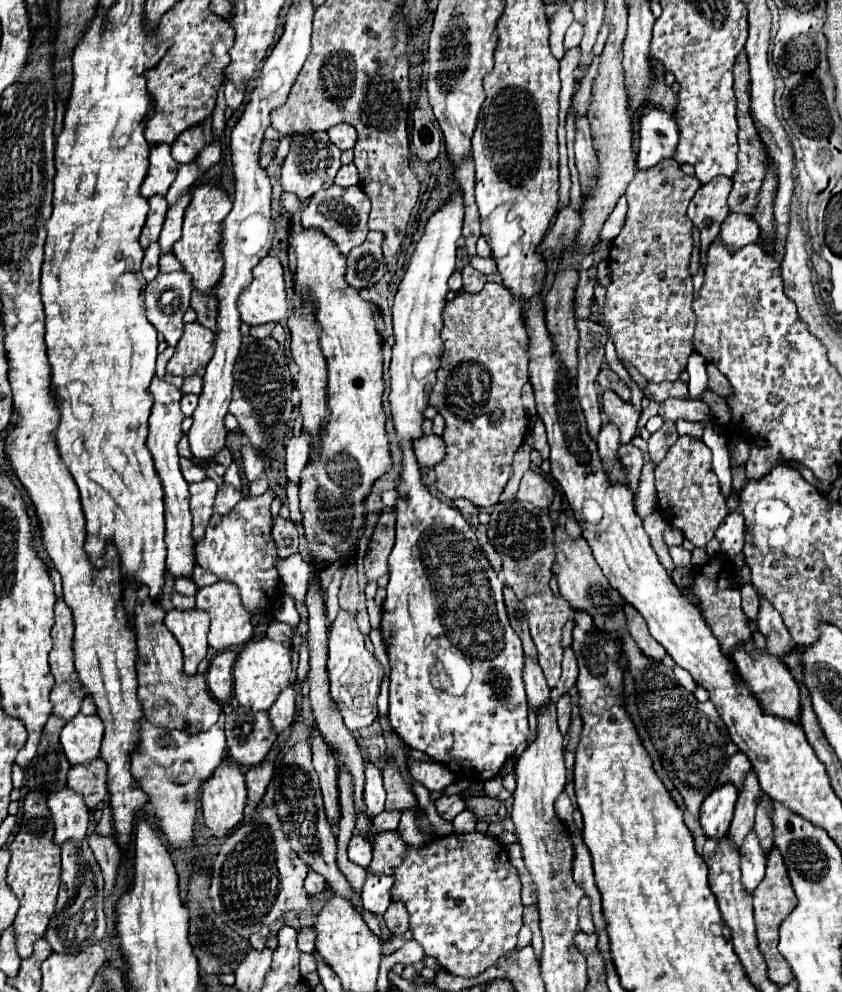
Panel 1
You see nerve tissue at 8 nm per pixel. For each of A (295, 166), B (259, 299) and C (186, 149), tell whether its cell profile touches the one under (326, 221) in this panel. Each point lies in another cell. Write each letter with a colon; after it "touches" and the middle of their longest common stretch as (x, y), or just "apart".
A: touches (322, 189)
B: apart
C: apart

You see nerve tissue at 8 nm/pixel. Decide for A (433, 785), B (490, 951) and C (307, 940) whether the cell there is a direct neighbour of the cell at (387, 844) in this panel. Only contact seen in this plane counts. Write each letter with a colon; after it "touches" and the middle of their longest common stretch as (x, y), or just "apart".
A: apart
B: touches (401, 860)
C: apart

